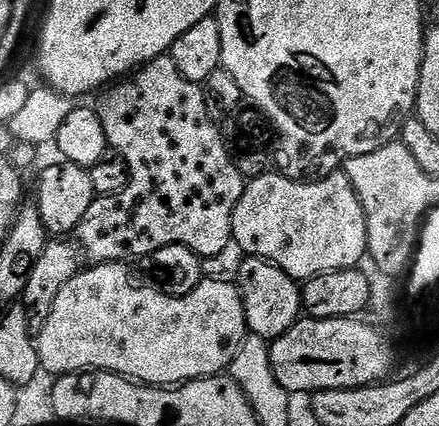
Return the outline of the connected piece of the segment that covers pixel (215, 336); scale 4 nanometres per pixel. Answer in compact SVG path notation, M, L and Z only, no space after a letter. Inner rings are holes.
M113 263L111 265L93 264L91 267L81 268L79 273L58 291L58 299L54 299L54 311L50 311L50 319L46 319L46 327L38 334L38 348L40 351L40 367L45 374L63 375L66 373L82 373L85 371L103 371L106 373L119 373L120 376L128 378L129 381L135 381L141 385L150 385L153 387L175 387L182 385L186 381L199 381L202 377L215 377L223 374L231 366L232 358L236 355L236 350L240 348L246 334L248 333L248 324L244 314L244 304L240 298L239 288L232 285L228 279L206 279L190 295L185 297L171 297L166 295L163 289L153 287L153 289L135 289L128 282L129 266L124 263Z

